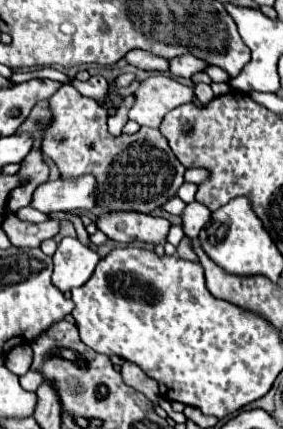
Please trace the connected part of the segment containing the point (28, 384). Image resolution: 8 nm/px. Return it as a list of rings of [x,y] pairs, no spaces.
[[[30,370],[24,376],[20,376],[20,384],[26,390],[36,390],[40,386],[40,380],[44,380],[44,378],[42,378],[42,374],[38,370]]]

